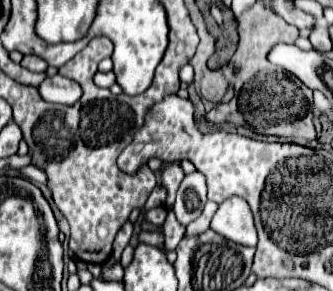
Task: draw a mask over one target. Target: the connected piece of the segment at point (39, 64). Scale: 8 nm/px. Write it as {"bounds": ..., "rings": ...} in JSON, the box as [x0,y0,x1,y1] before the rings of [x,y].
{"bounds":[21,54,48,72],"rings":[[[33,54],[24,56],[21,65],[34,72],[44,72],[48,66],[45,60]]]}

